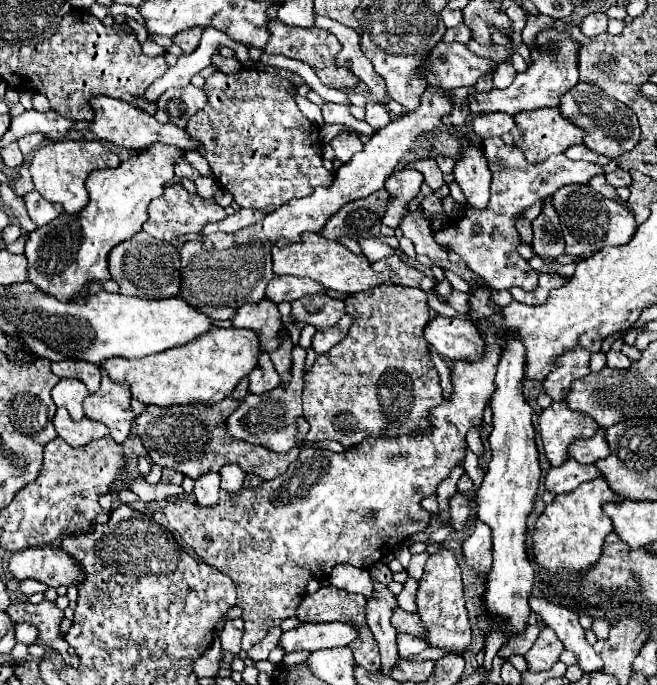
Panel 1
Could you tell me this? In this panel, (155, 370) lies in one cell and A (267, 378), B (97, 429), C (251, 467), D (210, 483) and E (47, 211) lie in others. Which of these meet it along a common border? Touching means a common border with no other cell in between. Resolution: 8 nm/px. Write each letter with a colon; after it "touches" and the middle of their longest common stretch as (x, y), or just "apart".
A: touches (257, 364)
B: apart
C: touches (189, 403)
D: apart
E: apart

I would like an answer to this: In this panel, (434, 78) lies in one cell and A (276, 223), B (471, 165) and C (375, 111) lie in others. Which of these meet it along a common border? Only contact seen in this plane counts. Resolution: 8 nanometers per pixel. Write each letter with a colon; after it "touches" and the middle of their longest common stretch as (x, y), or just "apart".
A: touches (439, 86)
B: apart
C: apart

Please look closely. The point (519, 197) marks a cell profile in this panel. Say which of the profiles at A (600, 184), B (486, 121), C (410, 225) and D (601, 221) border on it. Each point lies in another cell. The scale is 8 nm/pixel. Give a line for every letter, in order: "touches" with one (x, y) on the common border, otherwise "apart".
A: touches (595, 176)
B: touches (490, 137)
C: touches (437, 243)
D: touches (567, 184)

